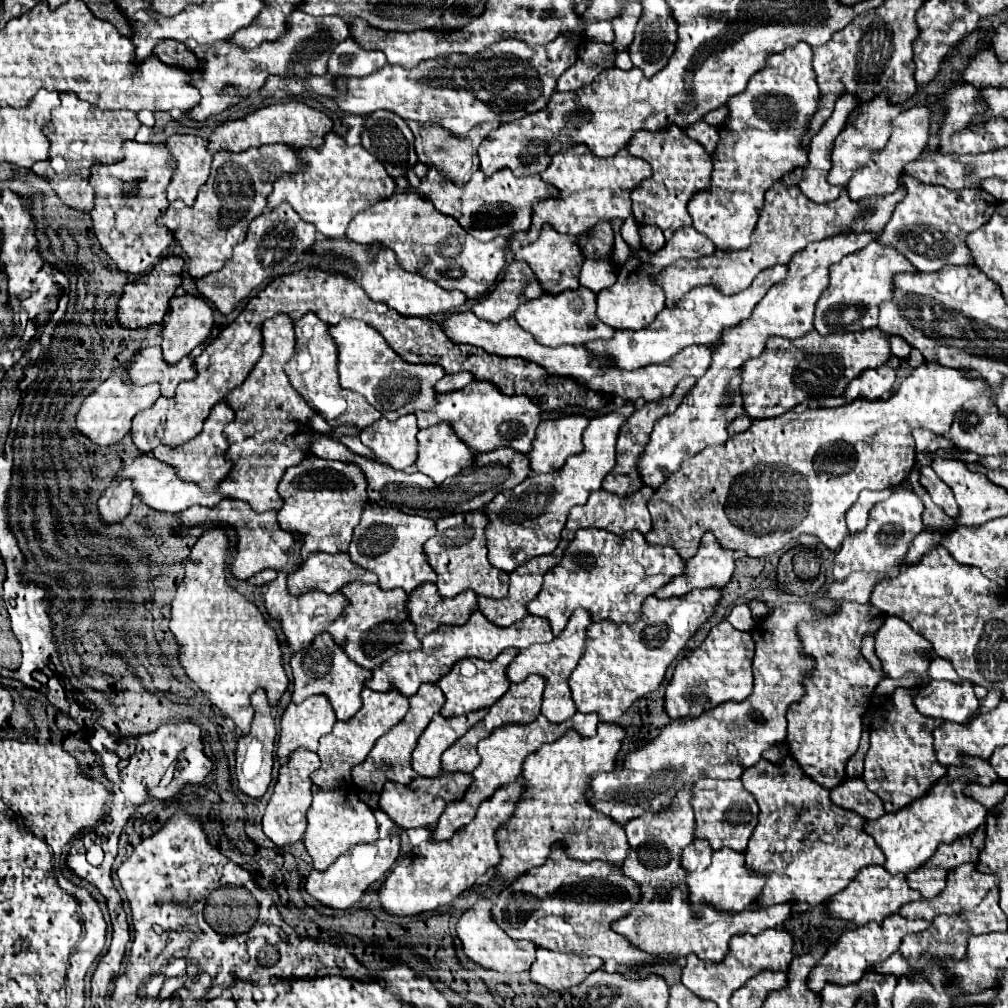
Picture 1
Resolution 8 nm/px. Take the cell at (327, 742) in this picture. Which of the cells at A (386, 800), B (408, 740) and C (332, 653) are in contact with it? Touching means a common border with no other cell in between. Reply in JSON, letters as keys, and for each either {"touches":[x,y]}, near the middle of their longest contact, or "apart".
{"A":"apart","B":{"touches":[377,740]},"C":{"touches":[357,710]}}

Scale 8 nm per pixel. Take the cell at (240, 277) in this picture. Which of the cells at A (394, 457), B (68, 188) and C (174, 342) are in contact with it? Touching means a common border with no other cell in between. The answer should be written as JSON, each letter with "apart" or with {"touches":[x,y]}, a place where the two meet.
{"A":"apart","B":"apart","C":{"touches":[203,299]}}

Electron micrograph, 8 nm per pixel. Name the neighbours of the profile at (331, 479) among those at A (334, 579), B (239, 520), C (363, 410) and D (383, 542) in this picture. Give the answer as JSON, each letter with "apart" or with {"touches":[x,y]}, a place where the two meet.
{"A":{"touches":[324,552]},"B":{"touches":[291,535]},"C":"apart","D":{"touches":[356,527]}}

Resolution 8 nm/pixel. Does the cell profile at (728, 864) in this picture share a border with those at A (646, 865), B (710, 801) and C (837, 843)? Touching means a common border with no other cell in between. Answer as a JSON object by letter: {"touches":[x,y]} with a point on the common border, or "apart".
{"A":{"touches":[724,911]},"B":{"touches":[730,848]},"C":{"touches":[754,873]}}

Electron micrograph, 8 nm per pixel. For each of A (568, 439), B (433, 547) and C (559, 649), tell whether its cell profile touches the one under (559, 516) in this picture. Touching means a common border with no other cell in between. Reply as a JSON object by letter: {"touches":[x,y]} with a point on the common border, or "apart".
{"A":{"touches":[569,456]},"B":{"touches":[486,545]},"C":"apart"}

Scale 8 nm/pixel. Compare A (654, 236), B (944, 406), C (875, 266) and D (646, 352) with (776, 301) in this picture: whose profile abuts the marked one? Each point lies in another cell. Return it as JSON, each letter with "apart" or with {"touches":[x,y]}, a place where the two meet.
{"A":"apart","B":{"touches":[691,457]},"C":{"touches":[828,278]},"D":{"touches":[755,304]}}

